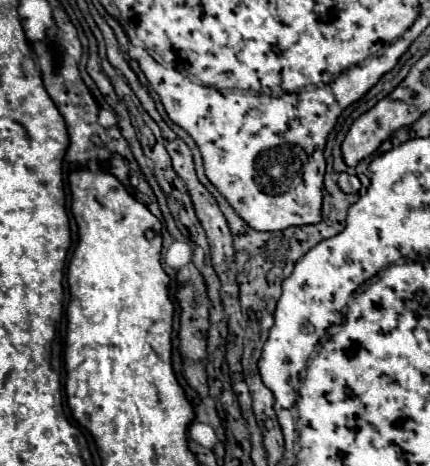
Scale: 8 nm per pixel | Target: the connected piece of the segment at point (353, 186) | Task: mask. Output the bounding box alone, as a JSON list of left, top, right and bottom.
[337,172,362,194]

